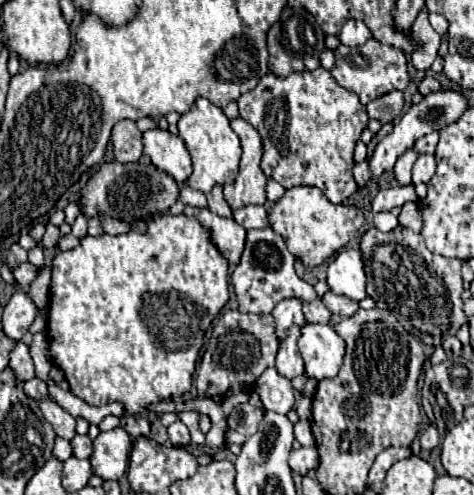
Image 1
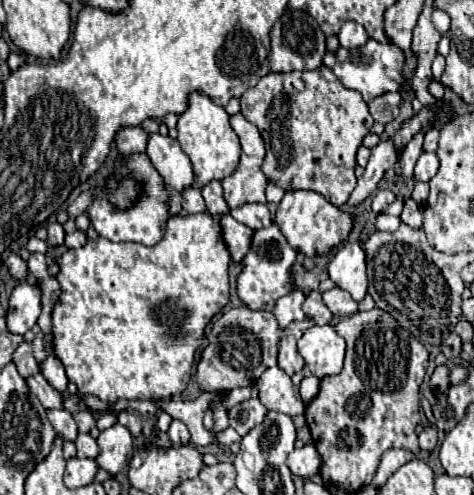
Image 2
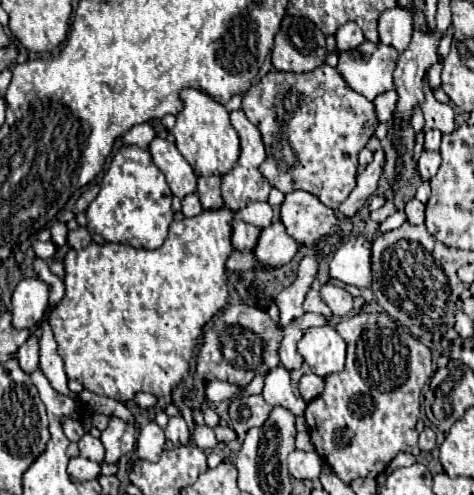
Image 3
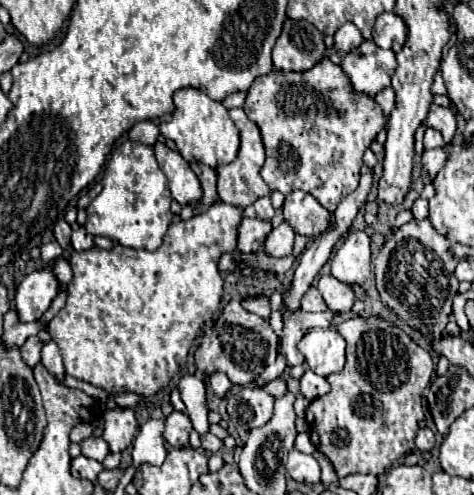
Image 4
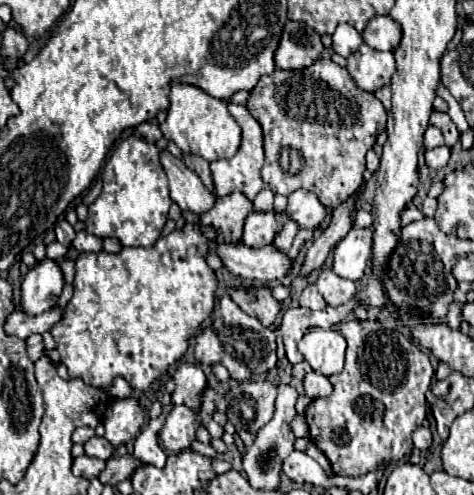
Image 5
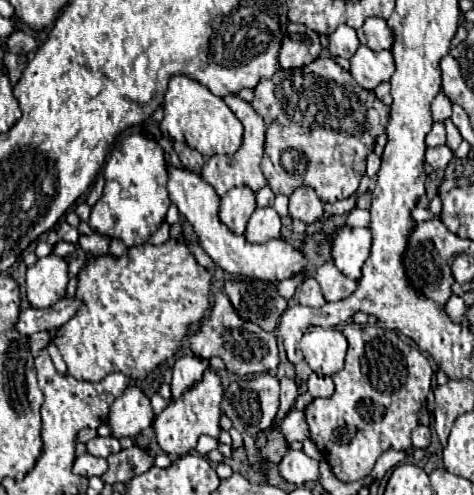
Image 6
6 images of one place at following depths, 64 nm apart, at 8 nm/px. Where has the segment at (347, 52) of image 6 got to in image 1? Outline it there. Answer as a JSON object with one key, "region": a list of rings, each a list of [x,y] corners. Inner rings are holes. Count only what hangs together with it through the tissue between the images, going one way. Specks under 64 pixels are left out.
{"region":[[[348,20],[342,26],[338,38],[346,46],[362,46],[362,44],[366,44],[372,38],[372,32],[370,32],[370,28],[364,22],[360,22],[360,20]]]}

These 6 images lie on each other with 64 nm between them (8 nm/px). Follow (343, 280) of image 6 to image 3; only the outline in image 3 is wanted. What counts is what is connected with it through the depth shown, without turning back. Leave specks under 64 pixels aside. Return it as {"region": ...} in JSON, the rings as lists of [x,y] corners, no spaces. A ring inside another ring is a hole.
{"region":[[[324,284],[320,288],[320,294],[322,294],[322,300],[328,304],[328,308],[332,310],[334,316],[346,316],[352,312],[352,294],[344,288],[338,288],[338,286],[330,286],[330,284]]]}

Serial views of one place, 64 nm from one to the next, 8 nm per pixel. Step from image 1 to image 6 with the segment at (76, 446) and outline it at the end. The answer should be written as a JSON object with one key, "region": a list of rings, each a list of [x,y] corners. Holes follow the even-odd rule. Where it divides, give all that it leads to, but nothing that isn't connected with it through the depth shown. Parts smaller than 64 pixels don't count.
{"region":[[[96,436],[96,438],[92,438],[92,440],[86,444],[86,448],[88,448],[88,454],[92,454],[92,456],[108,458],[110,454],[120,452],[120,442],[118,442],[118,440],[112,440],[112,438]]]}

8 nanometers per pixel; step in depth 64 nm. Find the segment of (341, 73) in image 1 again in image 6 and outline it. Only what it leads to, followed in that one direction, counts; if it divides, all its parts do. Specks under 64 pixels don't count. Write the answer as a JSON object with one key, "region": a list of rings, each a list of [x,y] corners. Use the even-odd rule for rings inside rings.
{"region":[[[360,46],[356,54],[350,58],[350,74],[366,90],[374,90],[378,84],[388,82],[392,72],[394,58],[388,50],[374,52],[366,46]]]}

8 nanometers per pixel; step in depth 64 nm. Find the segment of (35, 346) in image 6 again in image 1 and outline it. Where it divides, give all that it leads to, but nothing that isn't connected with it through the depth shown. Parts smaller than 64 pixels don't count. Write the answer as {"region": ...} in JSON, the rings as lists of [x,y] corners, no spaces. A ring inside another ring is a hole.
{"region":[[[18,342],[18,344],[14,346],[14,350],[10,352],[8,368],[12,368],[16,380],[22,382],[22,384],[34,378],[34,364],[32,364],[32,358],[30,358],[30,352],[28,352],[28,346],[26,346],[24,342]]]}

